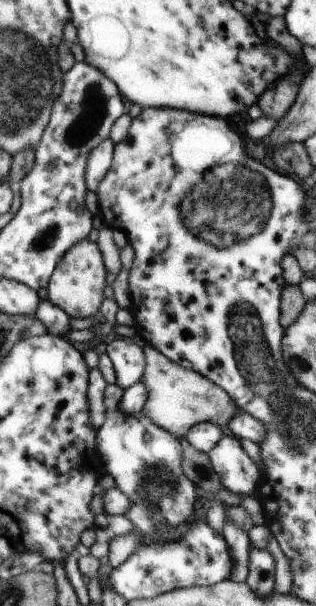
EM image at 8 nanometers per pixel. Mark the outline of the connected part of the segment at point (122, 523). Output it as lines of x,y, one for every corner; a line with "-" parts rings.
100,513
94,517
95,525
92,527
95,533
93,544
88,547
89,555
95,559
105,557
108,552
108,543
117,536
131,534
134,527
130,520
123,515
110,516

